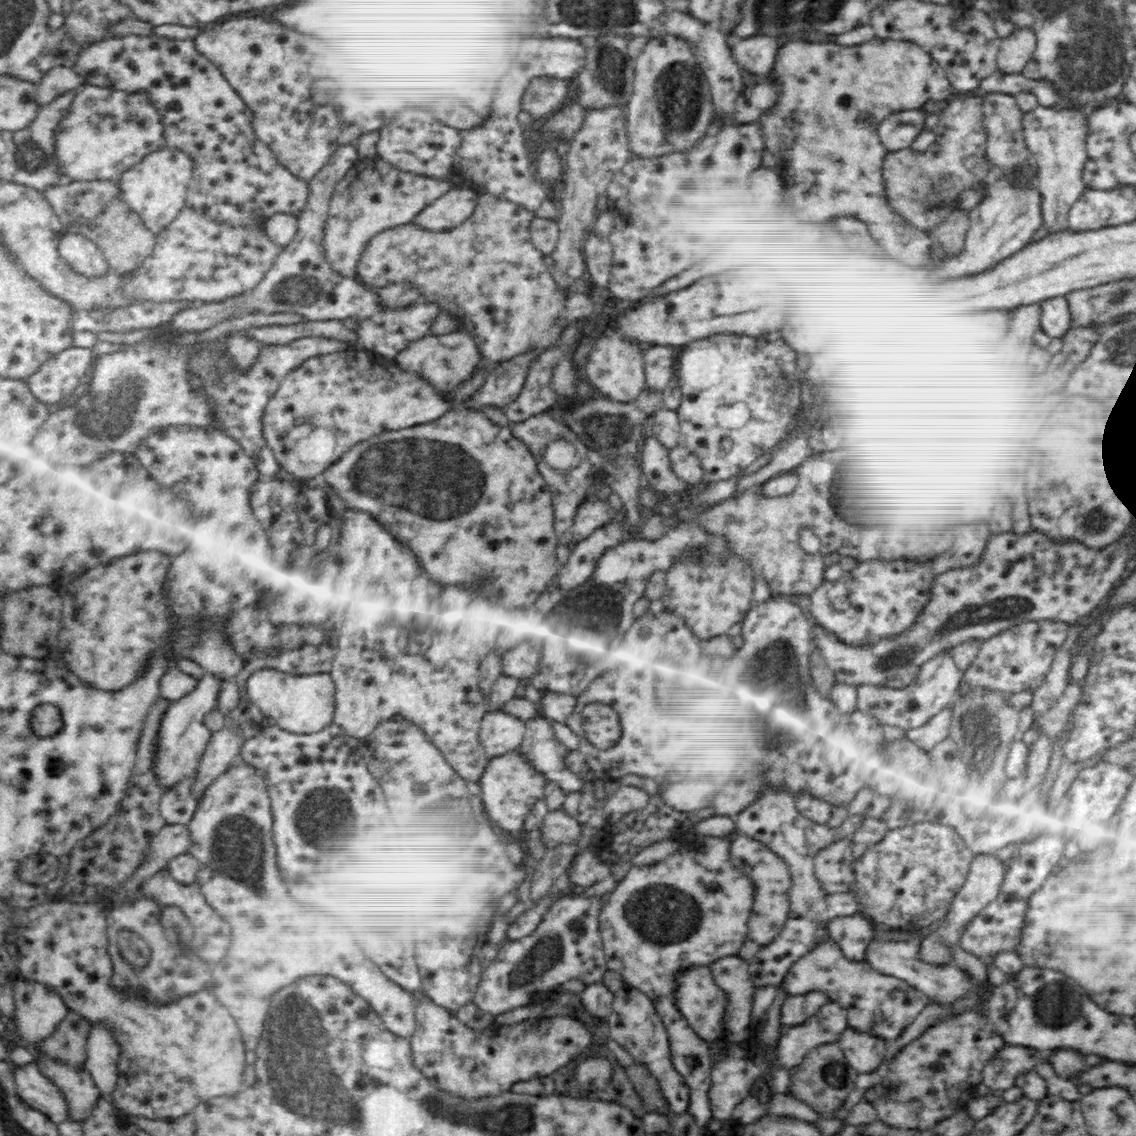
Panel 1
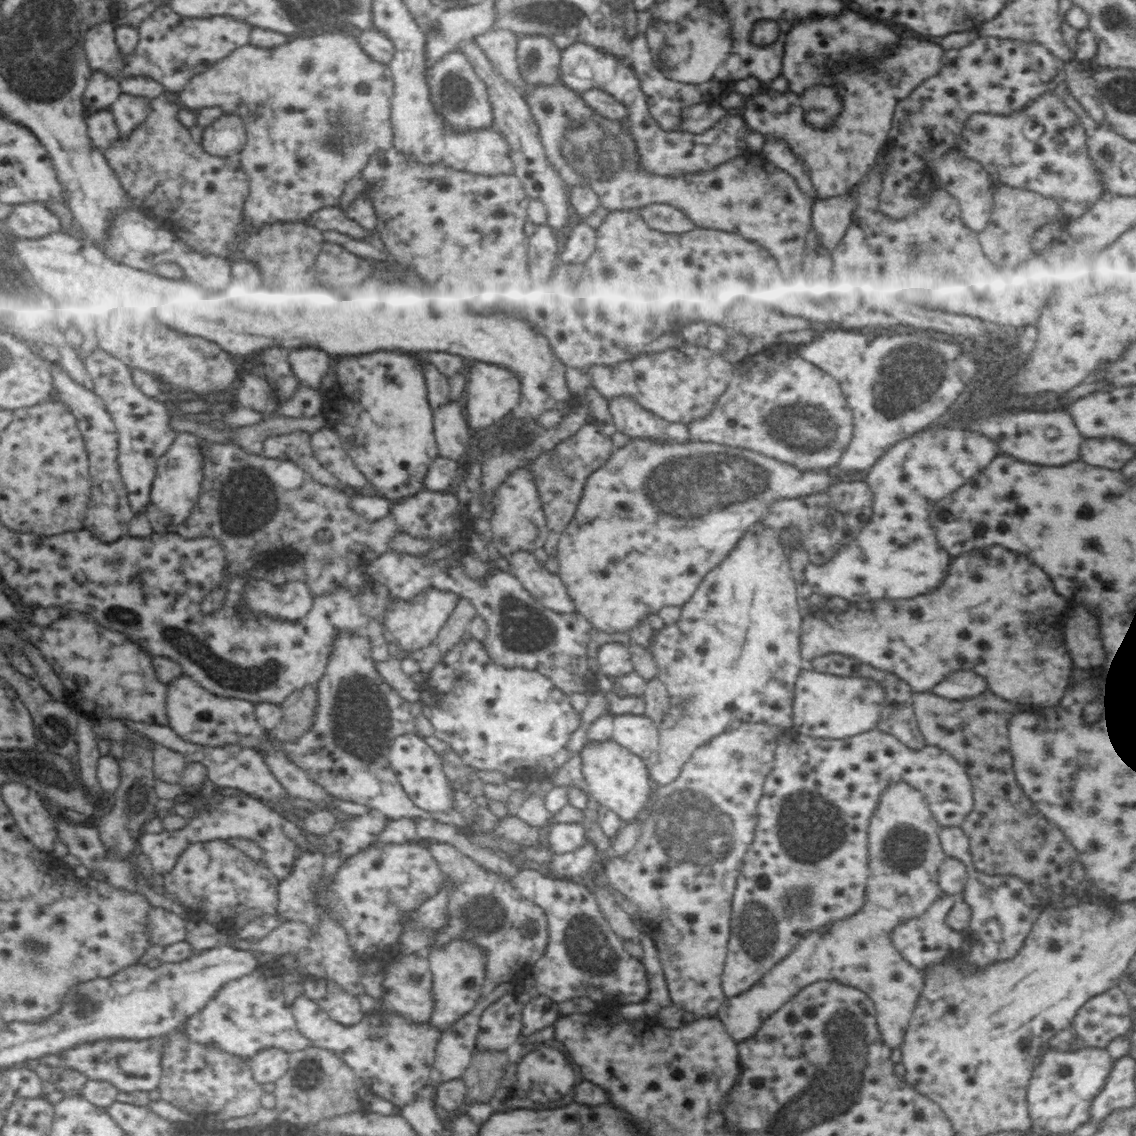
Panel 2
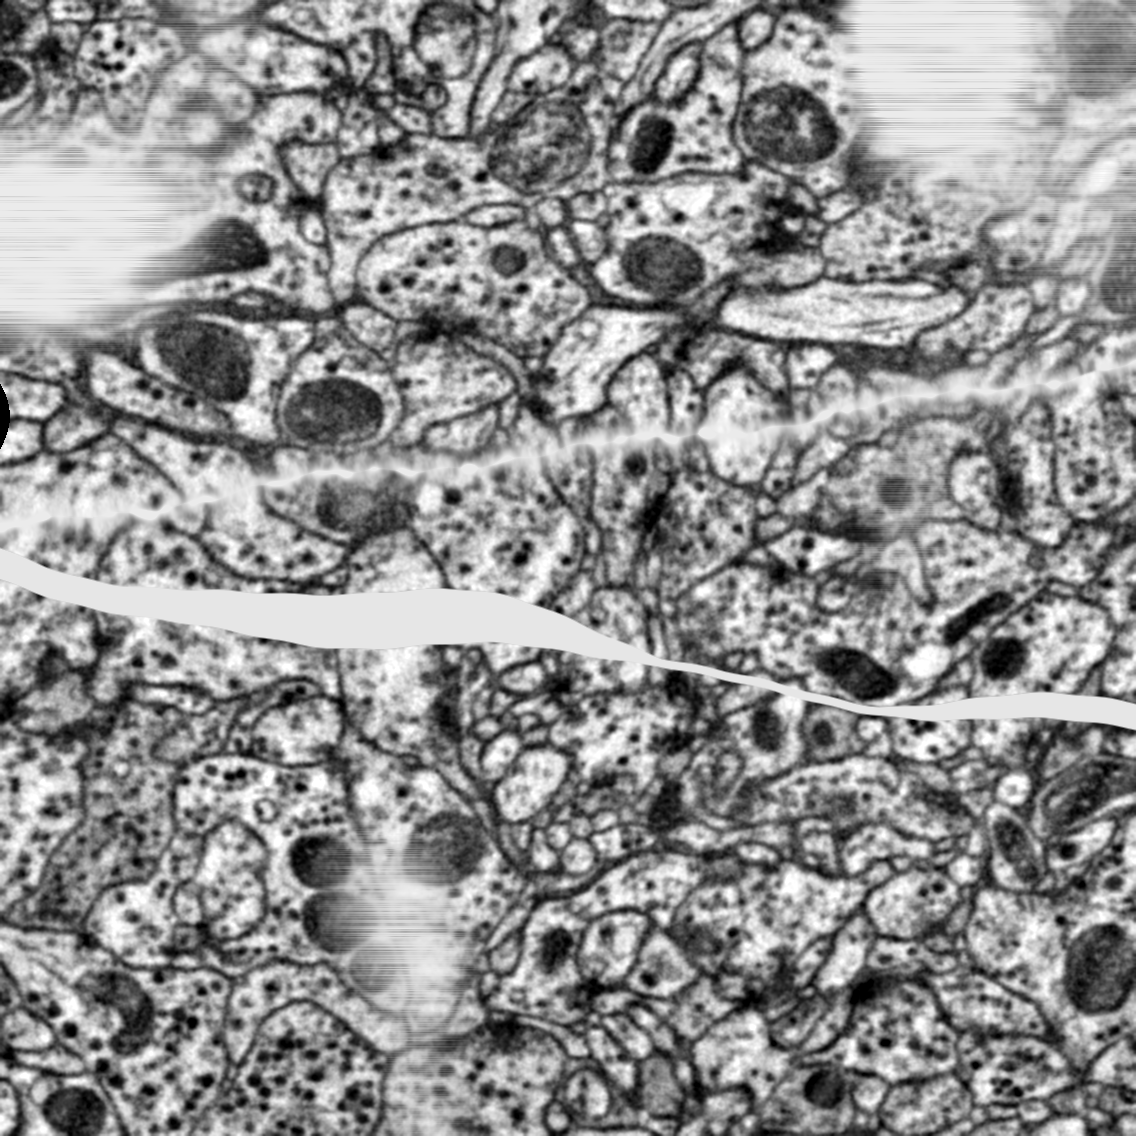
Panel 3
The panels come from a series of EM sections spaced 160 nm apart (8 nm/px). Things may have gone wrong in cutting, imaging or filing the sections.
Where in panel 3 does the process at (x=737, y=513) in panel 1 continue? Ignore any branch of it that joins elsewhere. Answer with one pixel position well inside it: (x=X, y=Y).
(x=895, y=490)

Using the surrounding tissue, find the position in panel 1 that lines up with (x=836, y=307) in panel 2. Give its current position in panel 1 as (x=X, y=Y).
(x=282, y=307)

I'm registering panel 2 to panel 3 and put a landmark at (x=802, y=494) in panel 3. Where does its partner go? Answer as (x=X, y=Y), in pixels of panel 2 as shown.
(x=336, y=512)

